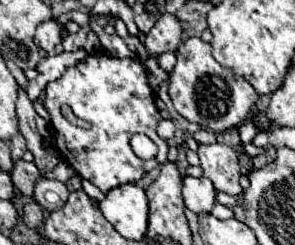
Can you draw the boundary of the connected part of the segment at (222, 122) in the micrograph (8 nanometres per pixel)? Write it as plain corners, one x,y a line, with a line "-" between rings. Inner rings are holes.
187,37
177,47
177,63
169,73
169,97
175,111
187,121
213,131
225,131
245,119
259,95
249,81
213,59
207,41
201,37

